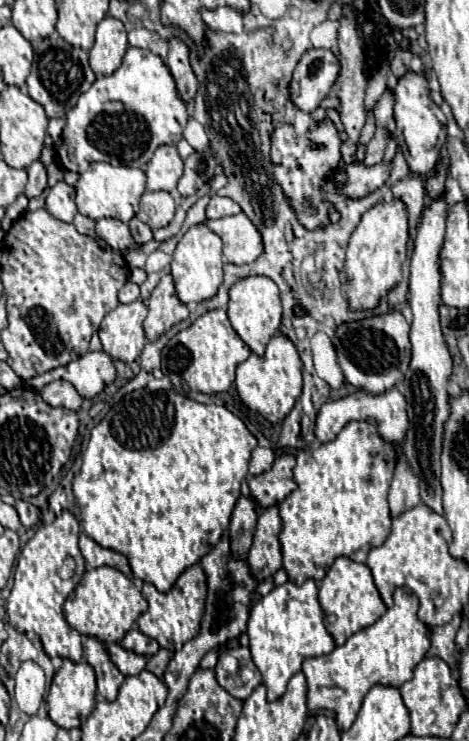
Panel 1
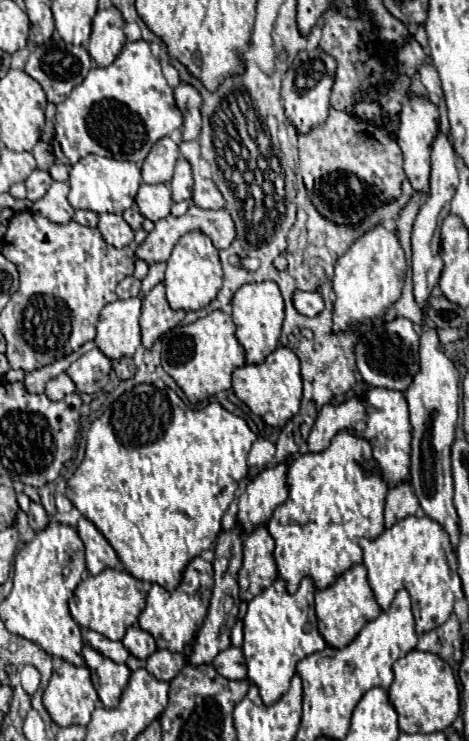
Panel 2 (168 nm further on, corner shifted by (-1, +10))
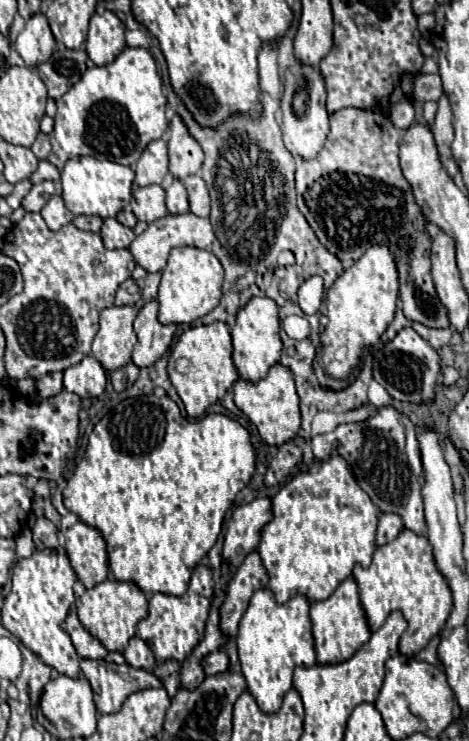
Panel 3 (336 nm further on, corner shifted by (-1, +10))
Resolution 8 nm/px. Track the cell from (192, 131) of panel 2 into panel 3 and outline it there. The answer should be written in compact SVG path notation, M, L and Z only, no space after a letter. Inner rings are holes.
M176 115L170 121L170 139L168 139L168 171L174 179L184 179L192 173L198 173L202 167L204 153L200 145L190 137L186 125Z

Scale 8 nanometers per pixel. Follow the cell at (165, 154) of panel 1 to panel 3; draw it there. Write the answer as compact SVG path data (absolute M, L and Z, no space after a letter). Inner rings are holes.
M156 139L152 141L136 163L136 179L138 187L146 187L152 183L162 183L164 175L168 173L168 151L166 141Z

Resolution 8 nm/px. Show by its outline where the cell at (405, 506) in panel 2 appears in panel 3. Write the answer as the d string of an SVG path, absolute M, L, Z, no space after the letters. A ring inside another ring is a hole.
M394 513L380 515L378 529L376 529L376 547L386 545L388 541L394 541L400 531L402 531L402 519L398 515Z

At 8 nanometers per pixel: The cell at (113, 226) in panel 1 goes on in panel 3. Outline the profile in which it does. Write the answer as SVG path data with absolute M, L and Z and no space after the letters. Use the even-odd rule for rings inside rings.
M104 219L102 225L102 241L106 249L126 249L134 241L134 231L130 227L120 225L116 219Z

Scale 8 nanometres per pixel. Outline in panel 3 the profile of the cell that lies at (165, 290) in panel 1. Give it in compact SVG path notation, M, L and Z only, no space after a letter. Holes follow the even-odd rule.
M150 301L146 303L136 321L134 321L134 333L138 337L132 361L136 367L152 367L166 351L170 349L170 343L176 333L176 325L162 325L158 323L158 303Z

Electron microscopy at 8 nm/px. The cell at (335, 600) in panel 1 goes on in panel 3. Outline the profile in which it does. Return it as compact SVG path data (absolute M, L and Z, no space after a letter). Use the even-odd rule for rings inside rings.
M352 577L342 581L328 599L312 603L310 619L312 619L316 661L320 665L334 665L334 663L346 661L370 637L370 629L368 629L368 623L366 623L366 617L364 617L364 611L360 605L360 597L358 597L358 587Z

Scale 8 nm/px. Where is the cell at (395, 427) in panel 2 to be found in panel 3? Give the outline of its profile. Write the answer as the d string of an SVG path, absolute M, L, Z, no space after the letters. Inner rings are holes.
M382 407L370 421L342 423L332 433L322 433L312 439L314 457L326 461L332 455L346 459L348 469L358 485L370 495L372 503L382 513L400 513L404 529L426 535L424 503L420 485L424 485L424 469L420 465L420 449L416 441L416 427L394 407Z

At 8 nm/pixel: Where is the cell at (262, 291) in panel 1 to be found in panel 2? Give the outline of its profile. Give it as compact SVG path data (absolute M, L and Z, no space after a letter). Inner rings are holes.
M274 281L242 285L232 299L232 319L236 323L236 337L246 351L246 361L262 363L264 357L278 345L284 321L284 299L278 285Z

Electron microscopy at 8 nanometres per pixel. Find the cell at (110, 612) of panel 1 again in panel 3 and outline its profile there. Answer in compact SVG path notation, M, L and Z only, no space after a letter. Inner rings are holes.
M108 579L104 583L84 591L84 595L76 603L76 609L78 609L78 619L80 619L82 627L92 637L96 637L108 651L122 653L126 649L130 637L136 635L138 621L148 617L148 599L134 583Z

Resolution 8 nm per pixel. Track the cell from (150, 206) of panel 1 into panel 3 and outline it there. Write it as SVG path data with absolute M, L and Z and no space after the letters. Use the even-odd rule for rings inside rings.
M148 185L148 187L134 189L130 205L138 221L152 223L168 215L166 205L164 205L164 189L160 185Z

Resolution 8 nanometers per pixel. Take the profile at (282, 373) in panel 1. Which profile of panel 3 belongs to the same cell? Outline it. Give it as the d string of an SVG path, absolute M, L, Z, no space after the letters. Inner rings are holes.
M280 363L274 365L268 371L268 375L258 383L248 383L248 381L238 379L234 383L234 403L256 425L256 429L266 445L280 447L286 441L290 441L300 429L300 409L298 409L294 377L292 377L290 369L286 369Z

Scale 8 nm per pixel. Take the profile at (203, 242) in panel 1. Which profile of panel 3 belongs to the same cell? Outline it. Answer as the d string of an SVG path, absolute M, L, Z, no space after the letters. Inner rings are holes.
M176 247L168 257L168 265L162 271L162 281L158 287L158 317L162 325L182 325L192 323L208 315L220 301L222 295L224 269L220 261L206 249L196 247Z

